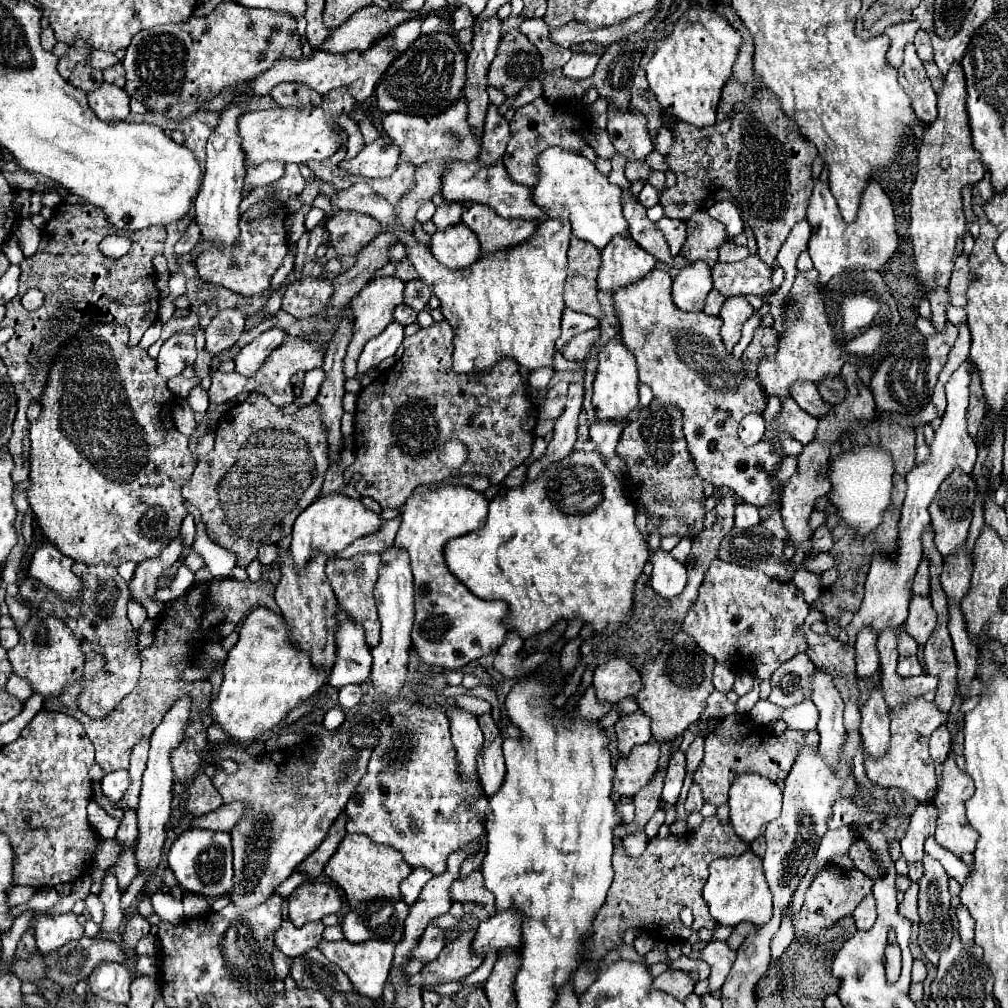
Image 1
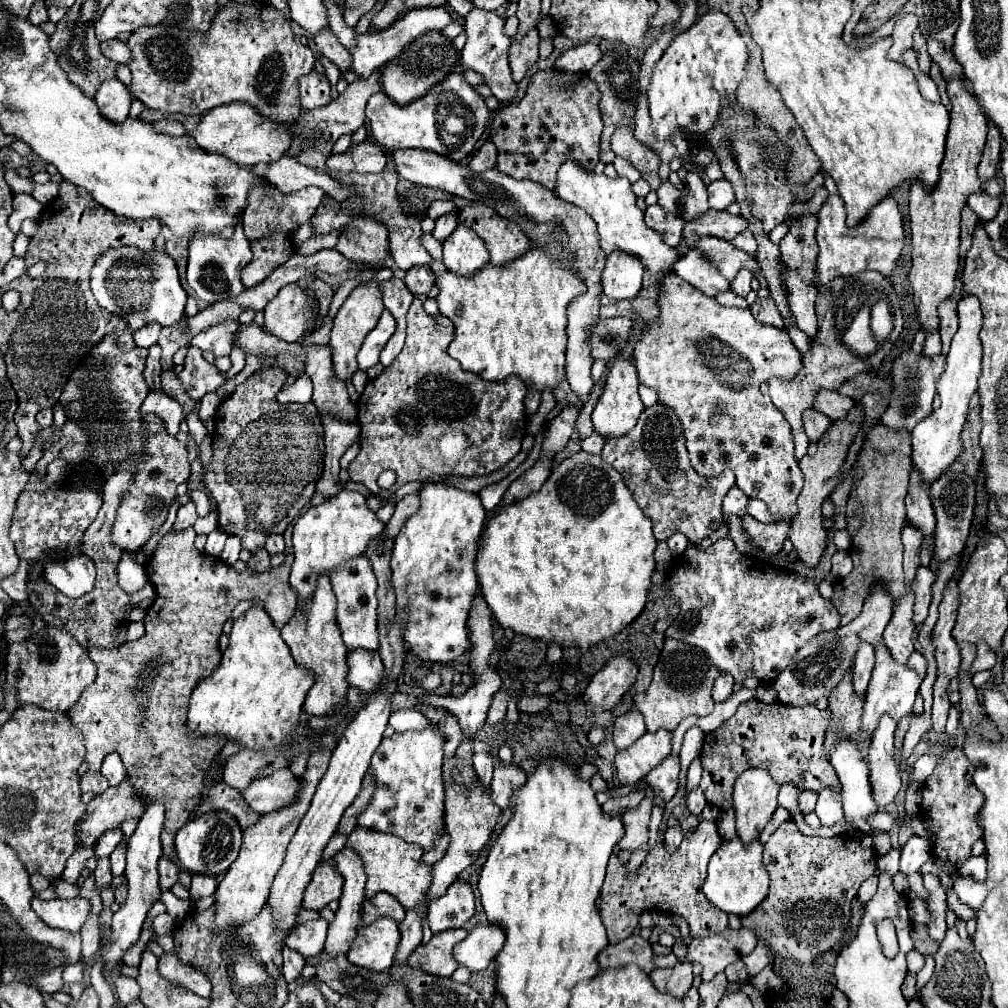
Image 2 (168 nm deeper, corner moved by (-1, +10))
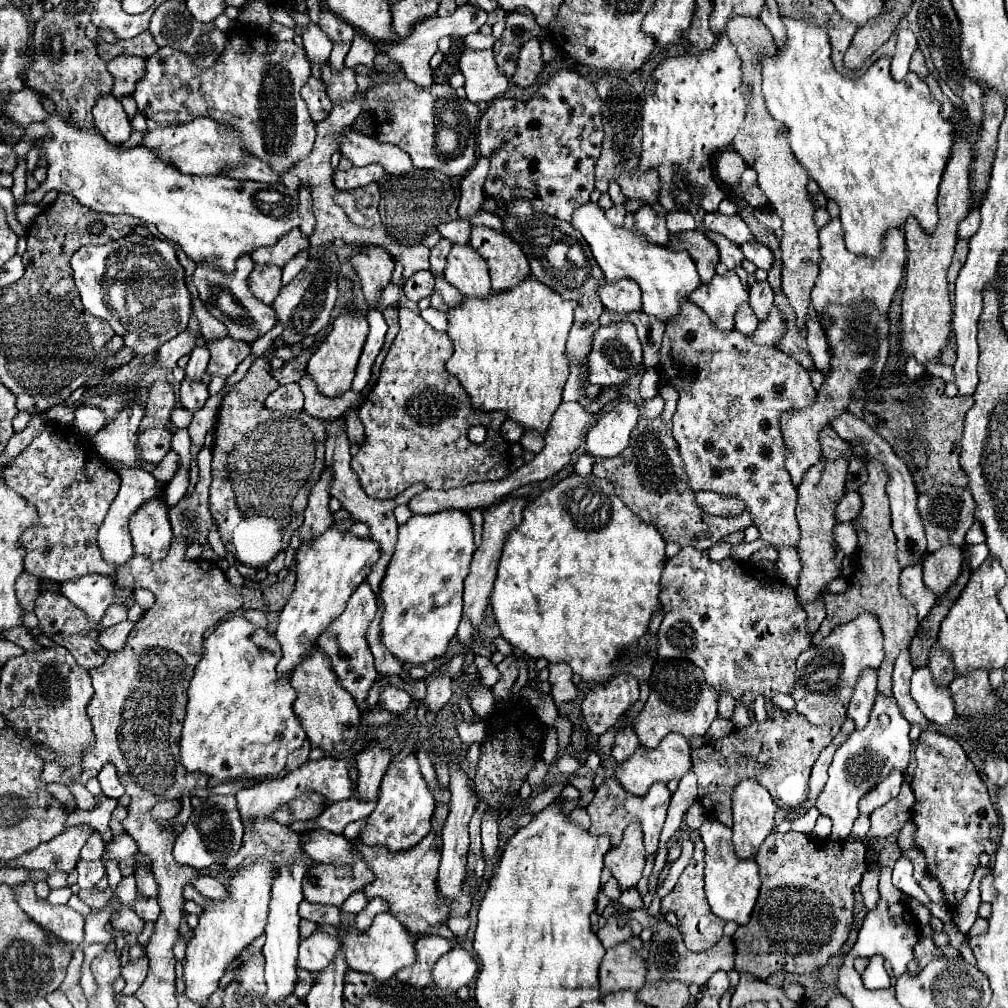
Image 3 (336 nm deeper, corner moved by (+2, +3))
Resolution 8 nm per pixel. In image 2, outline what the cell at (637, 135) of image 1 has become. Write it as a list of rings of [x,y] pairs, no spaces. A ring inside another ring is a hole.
[[[622,125],[612,135],[612,151],[624,159],[628,159],[640,173],[658,171],[660,159],[658,155],[644,143],[634,137],[634,129]]]

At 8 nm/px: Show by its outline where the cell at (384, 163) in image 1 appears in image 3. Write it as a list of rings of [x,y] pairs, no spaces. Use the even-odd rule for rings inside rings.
[[[369,164],[363,168],[351,168],[347,172],[335,172],[333,182],[339,190],[355,190],[359,186],[377,182],[383,174],[385,174],[385,170],[381,164]]]

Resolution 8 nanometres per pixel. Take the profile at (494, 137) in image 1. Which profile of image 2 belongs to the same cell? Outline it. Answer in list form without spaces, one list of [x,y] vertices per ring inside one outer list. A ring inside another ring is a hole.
[[[488,141],[488,143],[484,143],[484,145],[472,155],[468,167],[470,167],[472,171],[486,171],[486,169],[492,169],[492,167],[496,165],[496,155],[498,155],[498,151],[494,149],[494,143]]]

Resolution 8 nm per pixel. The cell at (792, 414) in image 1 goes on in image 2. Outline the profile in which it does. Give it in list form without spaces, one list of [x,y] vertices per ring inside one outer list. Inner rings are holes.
[[[806,409],[806,413],[802,415],[802,421],[804,421],[804,429],[806,429],[806,435],[810,441],[818,441],[822,437],[822,433],[830,427],[832,419],[822,415],[820,411],[816,409]]]

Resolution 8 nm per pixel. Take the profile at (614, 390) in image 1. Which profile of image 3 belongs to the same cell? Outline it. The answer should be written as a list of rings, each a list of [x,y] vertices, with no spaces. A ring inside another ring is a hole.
[[[621,400],[611,412],[605,412],[591,428],[585,440],[585,452],[593,458],[613,458],[619,456],[627,444],[629,434],[635,428],[639,418],[639,410],[627,402]]]

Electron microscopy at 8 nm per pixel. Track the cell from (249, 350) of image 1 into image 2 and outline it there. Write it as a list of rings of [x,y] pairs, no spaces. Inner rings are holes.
[[[290,283],[278,291],[278,295],[264,309],[264,331],[294,343],[308,327],[308,321],[316,317],[316,299],[310,297],[296,283]]]

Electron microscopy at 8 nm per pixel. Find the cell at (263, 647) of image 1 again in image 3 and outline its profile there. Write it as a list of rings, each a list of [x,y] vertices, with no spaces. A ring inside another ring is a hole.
[[[231,618],[221,624],[203,644],[203,658],[195,668],[189,686],[189,702],[181,732],[181,764],[187,772],[203,772],[217,780],[259,778],[279,774],[285,768],[287,756],[297,750],[305,736],[299,718],[293,712],[297,698],[287,680],[279,682],[275,666],[281,660],[281,646],[273,634],[257,628],[245,618]]]

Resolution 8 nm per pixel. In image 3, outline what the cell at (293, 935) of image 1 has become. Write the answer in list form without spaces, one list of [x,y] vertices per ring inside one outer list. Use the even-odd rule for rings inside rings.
[[[313,932],[309,938],[305,938],[299,944],[299,962],[297,964],[299,968],[317,974],[335,960],[339,948],[341,944],[337,938],[331,938],[325,932]]]

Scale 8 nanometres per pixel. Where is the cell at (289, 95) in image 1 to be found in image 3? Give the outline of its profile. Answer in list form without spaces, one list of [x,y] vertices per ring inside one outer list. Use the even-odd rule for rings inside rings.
[[[309,78],[307,84],[301,88],[301,98],[305,100],[307,104],[307,110],[311,114],[311,120],[313,122],[321,122],[329,116],[333,104],[331,100],[327,98],[327,92],[325,92],[325,84],[319,80],[319,78]]]

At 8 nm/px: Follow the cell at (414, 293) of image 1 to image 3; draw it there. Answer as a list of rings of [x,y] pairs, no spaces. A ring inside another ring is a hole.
[[[421,270],[417,274],[413,274],[411,278],[405,280],[403,284],[403,292],[409,300],[413,302],[419,302],[421,298],[425,296],[431,296],[433,294],[433,286],[435,286],[435,278],[429,270]]]

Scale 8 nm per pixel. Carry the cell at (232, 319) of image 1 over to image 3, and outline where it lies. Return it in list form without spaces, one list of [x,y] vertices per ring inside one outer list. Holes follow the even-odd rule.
[[[197,346],[193,348],[191,352],[191,358],[189,358],[189,364],[185,368],[185,374],[189,380],[201,380],[203,374],[205,374],[205,368],[209,364],[209,350],[205,346]]]

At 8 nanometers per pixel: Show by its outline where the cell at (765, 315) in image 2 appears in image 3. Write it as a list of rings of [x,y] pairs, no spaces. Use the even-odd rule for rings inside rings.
[[[767,280],[755,282],[751,286],[751,290],[749,290],[749,304],[751,304],[751,308],[753,308],[753,312],[755,312],[755,316],[759,320],[763,320],[767,316],[767,312],[773,306],[773,290],[771,290]]]

